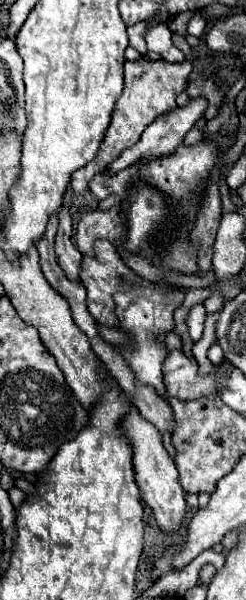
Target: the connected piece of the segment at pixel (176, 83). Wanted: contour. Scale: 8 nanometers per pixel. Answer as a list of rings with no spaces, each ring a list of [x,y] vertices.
[[[139,58],[135,62],[125,62],[125,86],[123,86],[121,98],[115,104],[111,126],[107,128],[105,140],[103,140],[103,144],[97,152],[97,160],[93,160],[87,166],[73,172],[73,176],[71,176],[73,192],[85,194],[89,180],[99,172],[105,172],[107,164],[111,164],[125,148],[135,146],[135,142],[139,142],[143,130],[157,116],[167,114],[167,112],[177,108],[175,98],[185,90],[187,82],[189,82],[189,74],[191,74],[191,64],[189,62],[171,64],[171,62],[161,62],[161,60],[153,62],[149,58]]]

